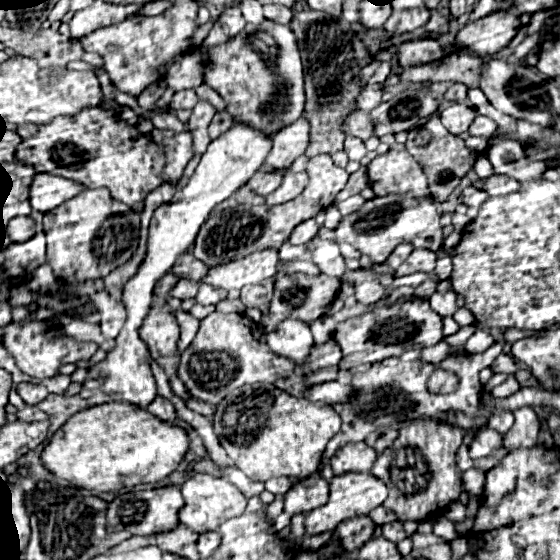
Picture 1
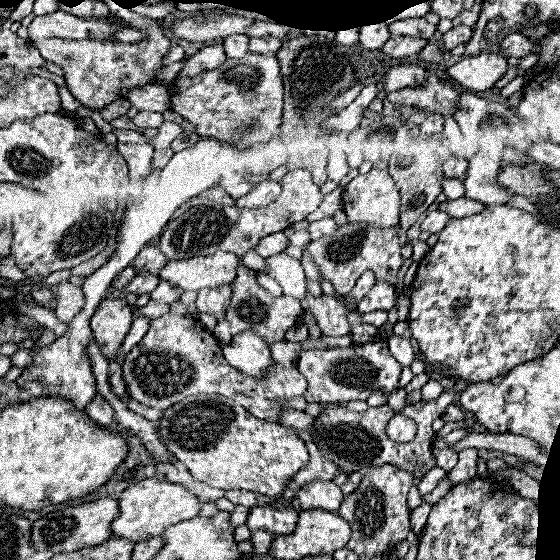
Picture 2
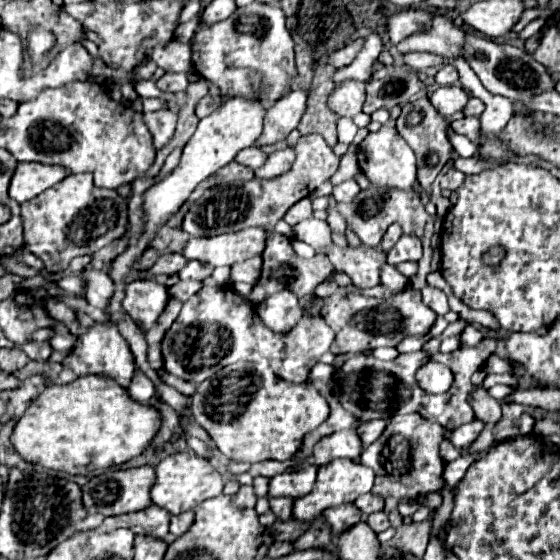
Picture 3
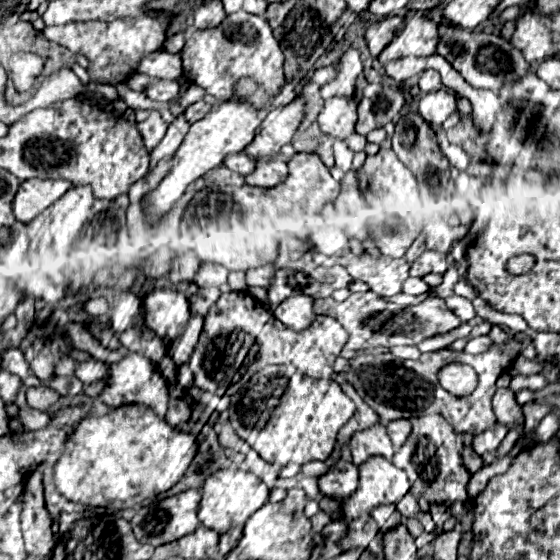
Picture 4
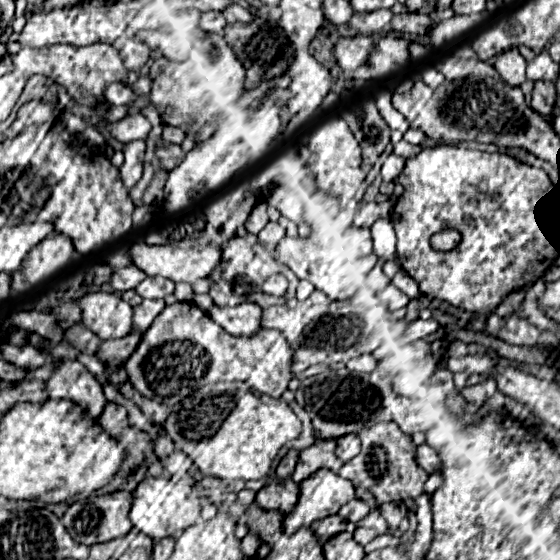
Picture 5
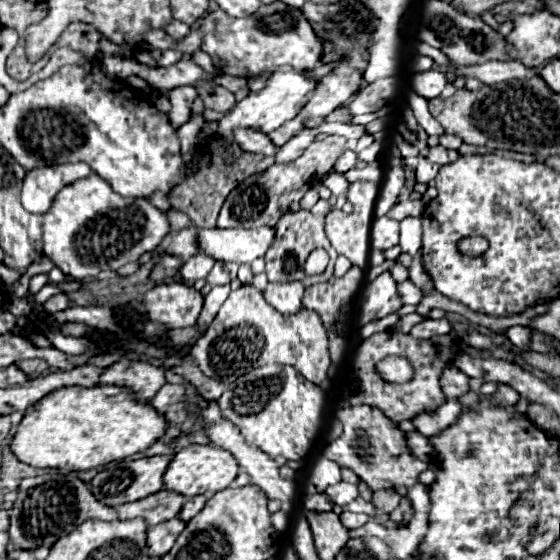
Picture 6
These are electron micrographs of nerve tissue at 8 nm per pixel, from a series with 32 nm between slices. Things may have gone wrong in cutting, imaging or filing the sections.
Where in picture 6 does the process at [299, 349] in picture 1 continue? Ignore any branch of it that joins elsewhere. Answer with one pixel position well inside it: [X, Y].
[288, 299]

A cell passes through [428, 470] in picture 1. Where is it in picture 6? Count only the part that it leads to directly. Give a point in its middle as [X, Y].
[376, 453]

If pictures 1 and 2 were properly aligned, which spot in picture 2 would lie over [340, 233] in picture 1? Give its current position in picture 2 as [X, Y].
[306, 255]

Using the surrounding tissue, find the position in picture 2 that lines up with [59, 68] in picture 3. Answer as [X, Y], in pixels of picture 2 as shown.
[28, 98]

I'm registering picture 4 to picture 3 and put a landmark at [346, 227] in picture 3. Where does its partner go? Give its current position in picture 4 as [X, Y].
[368, 244]

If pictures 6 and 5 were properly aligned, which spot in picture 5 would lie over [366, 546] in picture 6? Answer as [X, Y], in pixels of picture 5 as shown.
[379, 559]

